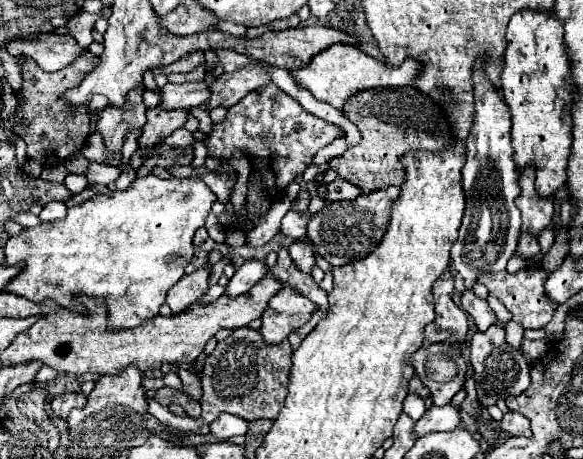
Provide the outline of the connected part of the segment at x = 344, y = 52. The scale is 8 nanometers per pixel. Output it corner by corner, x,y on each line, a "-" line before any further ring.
335,43
321,53
317,53
307,65
289,71
291,77
307,87
315,99
329,103
335,109
341,109
345,99
357,91
371,89
371,87
401,87
401,85
411,85
415,75
419,73
419,63
413,59
405,59
399,67
389,67
369,55
365,55
359,47
347,45
347,43

